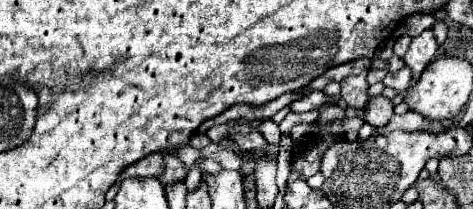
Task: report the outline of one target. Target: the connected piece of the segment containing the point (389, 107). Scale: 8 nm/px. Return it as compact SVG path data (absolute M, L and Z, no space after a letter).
M374 96L366 108L366 122L374 128L384 128L394 114L394 104L384 96Z

